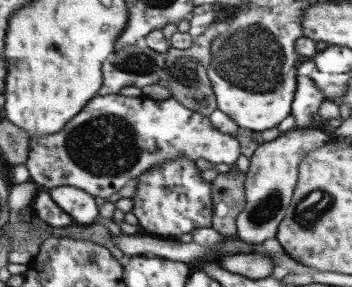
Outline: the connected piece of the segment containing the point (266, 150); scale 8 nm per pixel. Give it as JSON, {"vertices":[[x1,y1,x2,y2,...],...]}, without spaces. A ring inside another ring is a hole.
{"vertices":[[293,127,279,133,273,140,257,145,249,156,249,167,243,182,244,209,236,216,234,236,245,243,262,243,275,238,277,227,291,202,300,161,311,150,327,146,330,140,331,134,327,131]]}

